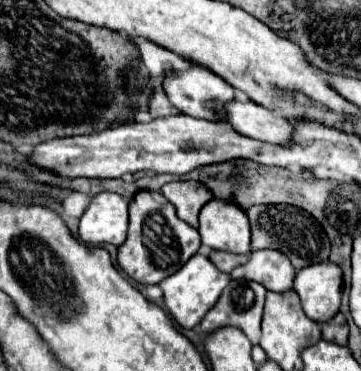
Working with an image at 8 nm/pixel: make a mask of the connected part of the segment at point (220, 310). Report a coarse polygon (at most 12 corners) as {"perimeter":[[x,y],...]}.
{"perimeter":[[231,281],[203,317],[203,333],[225,325],[261,339],[267,289]]}

